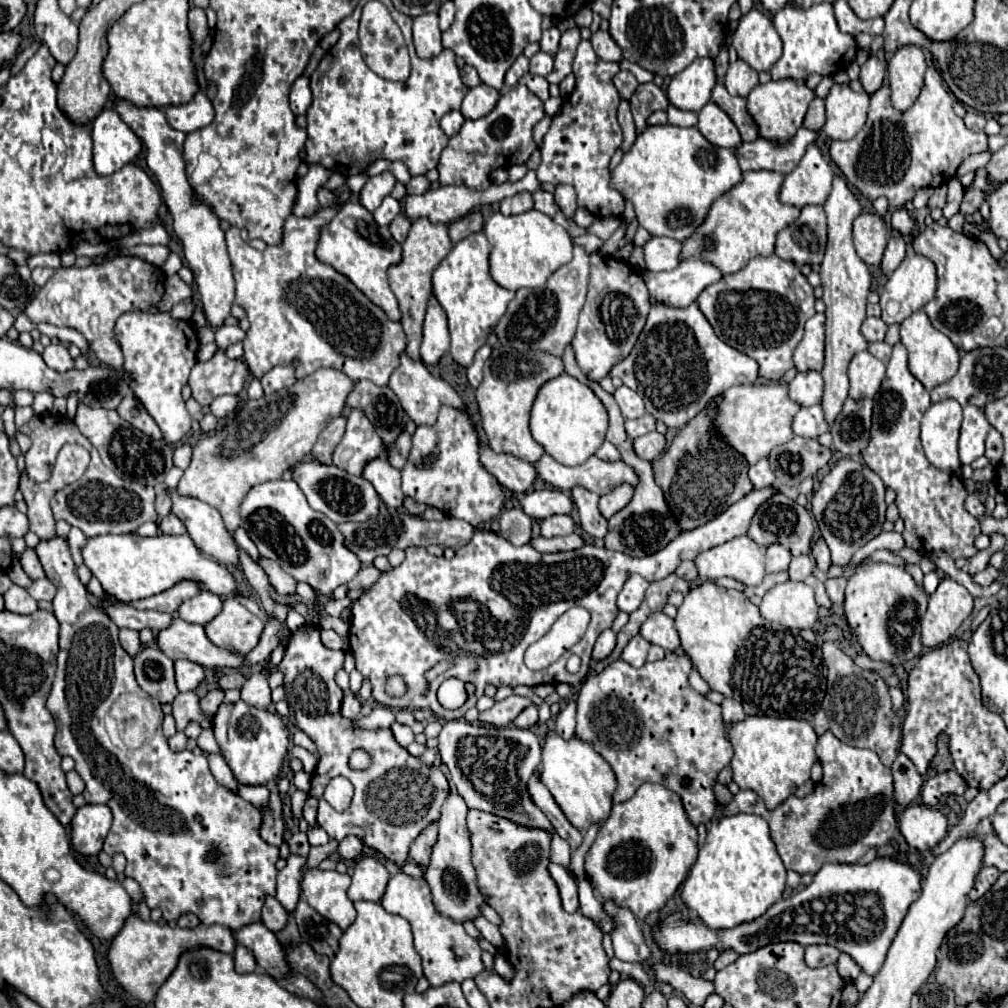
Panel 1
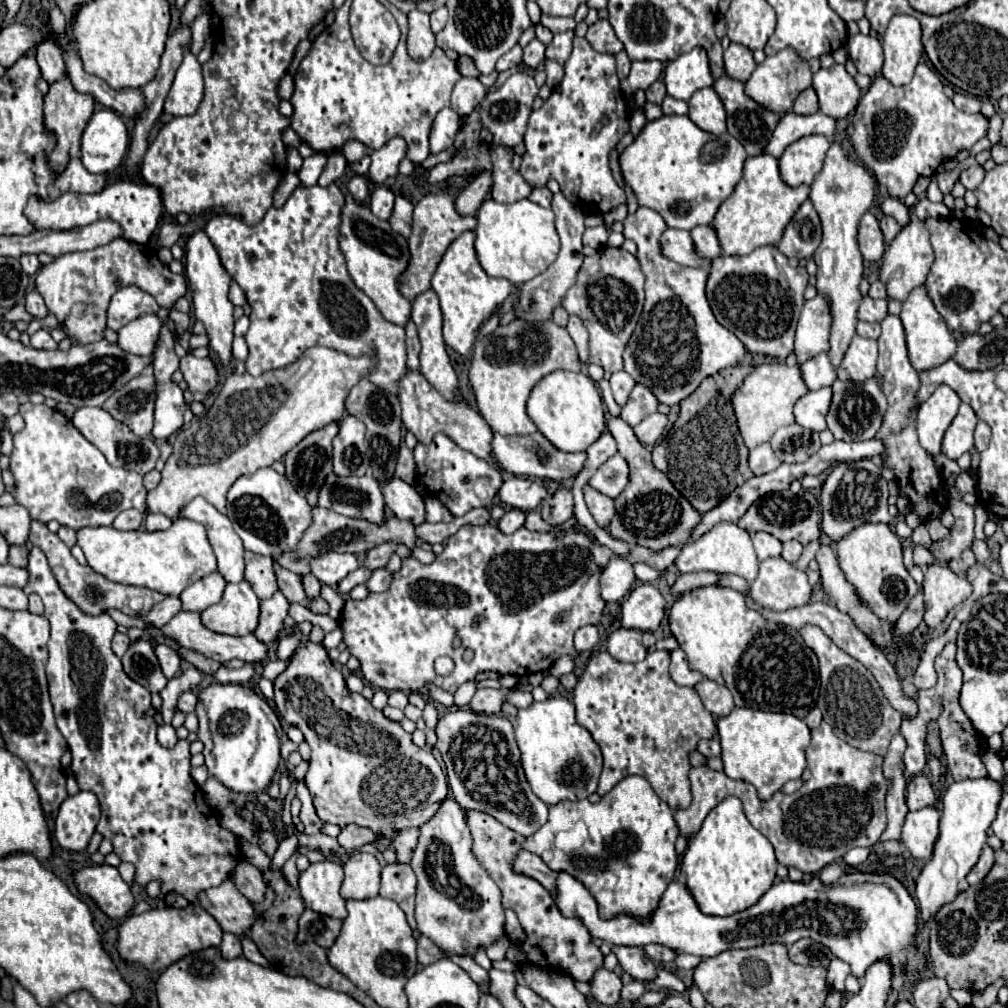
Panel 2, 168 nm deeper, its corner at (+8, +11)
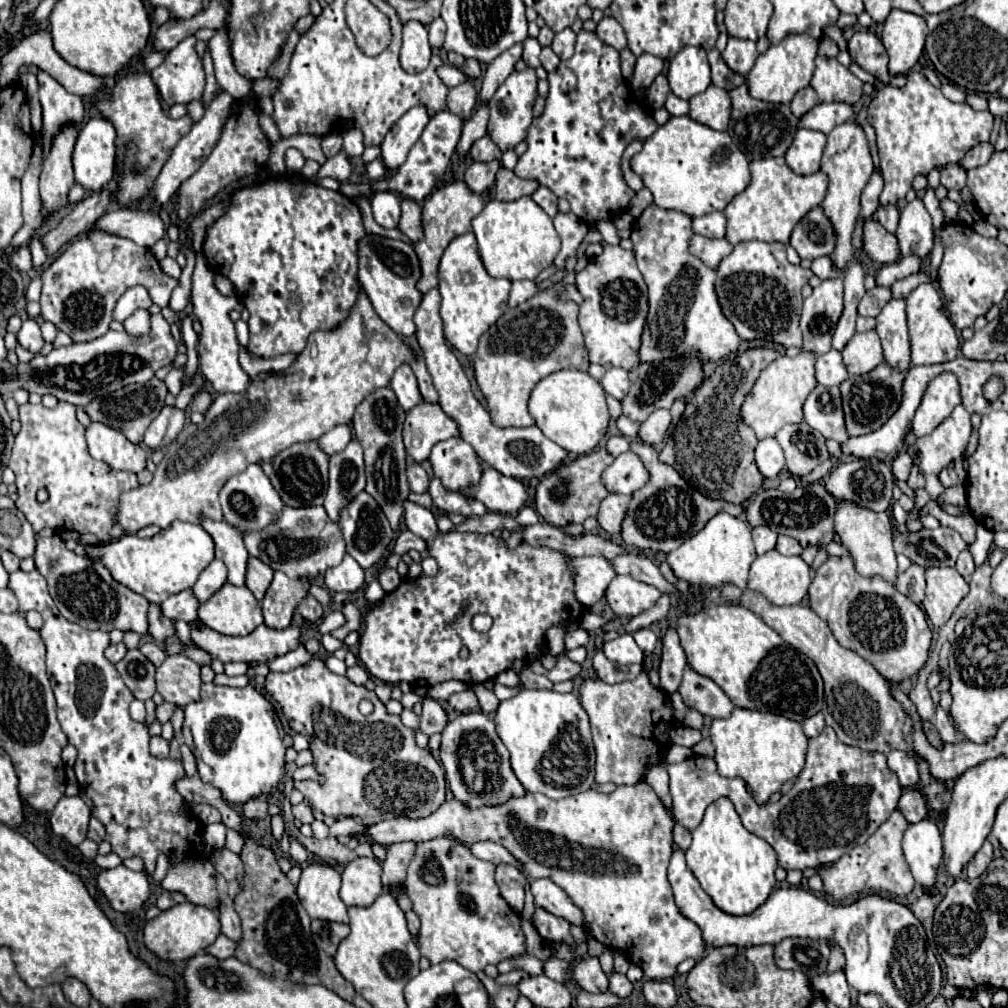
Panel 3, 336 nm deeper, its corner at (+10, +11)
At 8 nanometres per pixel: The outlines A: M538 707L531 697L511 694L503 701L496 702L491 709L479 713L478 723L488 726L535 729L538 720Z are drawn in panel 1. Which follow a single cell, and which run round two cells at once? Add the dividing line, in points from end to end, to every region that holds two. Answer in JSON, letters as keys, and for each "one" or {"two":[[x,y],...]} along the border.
{"A":{"two":[[532,704],[527,706],[511,722],[512,725]]}}

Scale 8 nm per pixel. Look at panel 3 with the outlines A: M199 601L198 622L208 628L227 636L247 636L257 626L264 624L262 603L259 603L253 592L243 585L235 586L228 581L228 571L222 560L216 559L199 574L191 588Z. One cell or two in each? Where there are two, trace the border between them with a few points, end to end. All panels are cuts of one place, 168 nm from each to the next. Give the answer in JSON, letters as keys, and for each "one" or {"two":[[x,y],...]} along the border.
{"A":{"two":[[227,580],[217,591],[199,604]]}}

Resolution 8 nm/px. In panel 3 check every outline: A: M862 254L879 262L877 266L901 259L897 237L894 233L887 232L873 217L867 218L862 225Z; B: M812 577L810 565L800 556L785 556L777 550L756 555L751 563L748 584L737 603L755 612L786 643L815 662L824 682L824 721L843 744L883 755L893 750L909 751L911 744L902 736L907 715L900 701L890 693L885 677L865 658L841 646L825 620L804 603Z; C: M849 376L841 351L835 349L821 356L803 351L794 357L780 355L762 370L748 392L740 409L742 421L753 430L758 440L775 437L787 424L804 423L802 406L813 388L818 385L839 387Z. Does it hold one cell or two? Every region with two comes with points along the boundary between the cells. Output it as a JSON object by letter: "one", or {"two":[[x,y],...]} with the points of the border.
{"A":"one","B":{"two":[[746,589],[757,591],[776,605],[803,603]]},"C":{"two":[[816,356],[813,369],[814,380],[818,384]]}}

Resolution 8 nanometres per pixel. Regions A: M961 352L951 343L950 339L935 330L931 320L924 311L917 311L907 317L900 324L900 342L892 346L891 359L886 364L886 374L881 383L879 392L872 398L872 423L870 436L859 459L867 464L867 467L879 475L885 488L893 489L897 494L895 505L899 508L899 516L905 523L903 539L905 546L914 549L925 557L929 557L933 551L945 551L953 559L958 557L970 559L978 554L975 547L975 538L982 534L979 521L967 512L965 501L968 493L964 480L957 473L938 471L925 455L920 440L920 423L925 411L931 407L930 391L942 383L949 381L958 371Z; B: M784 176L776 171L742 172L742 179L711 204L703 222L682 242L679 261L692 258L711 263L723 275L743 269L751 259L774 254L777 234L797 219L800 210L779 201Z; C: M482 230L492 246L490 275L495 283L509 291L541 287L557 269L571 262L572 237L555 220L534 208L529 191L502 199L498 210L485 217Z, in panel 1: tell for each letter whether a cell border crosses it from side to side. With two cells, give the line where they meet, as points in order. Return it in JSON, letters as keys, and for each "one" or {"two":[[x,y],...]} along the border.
{"A":{"two":[[899,342],[904,346],[907,353],[908,370],[929,391]]},"B":"one","C":{"two":[[534,208],[510,215],[497,210]]}}

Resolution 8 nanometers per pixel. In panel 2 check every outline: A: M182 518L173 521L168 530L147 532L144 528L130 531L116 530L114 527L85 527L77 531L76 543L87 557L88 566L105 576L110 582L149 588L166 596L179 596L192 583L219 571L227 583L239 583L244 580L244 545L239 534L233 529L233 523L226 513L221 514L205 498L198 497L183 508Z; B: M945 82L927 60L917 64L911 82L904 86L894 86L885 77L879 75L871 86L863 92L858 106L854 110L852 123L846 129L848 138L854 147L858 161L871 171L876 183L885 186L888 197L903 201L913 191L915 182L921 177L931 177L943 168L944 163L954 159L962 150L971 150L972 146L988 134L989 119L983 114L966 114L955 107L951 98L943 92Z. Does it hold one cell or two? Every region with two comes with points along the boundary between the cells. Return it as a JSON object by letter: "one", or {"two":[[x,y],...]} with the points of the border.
{"A":{"two":[[182,517],[198,521],[204,527],[208,542],[216,559],[218,570]]},"B":"one"}

